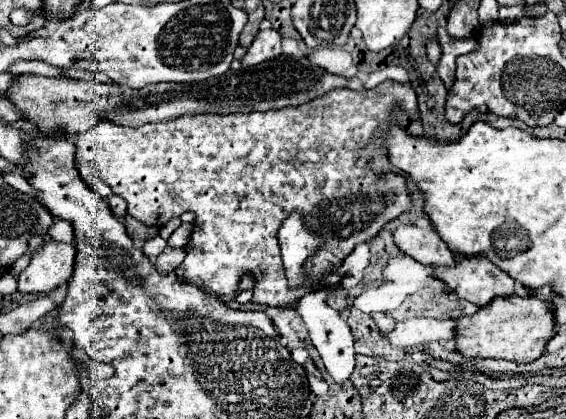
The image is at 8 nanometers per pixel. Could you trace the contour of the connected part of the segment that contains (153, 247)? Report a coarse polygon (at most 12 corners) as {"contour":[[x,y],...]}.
{"contour":[[162,237],[148,239],[142,251],[146,257],[158,257],[166,247]]}

